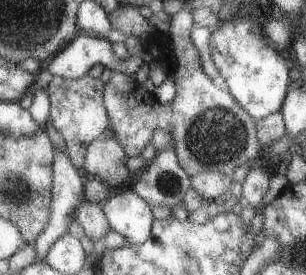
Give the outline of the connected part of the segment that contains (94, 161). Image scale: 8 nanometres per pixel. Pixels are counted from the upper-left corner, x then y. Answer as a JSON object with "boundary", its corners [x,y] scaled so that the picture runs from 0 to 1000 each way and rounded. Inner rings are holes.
{"boundary":[[[337,495],[284,535],[271,625],[320,640],[363,676],[395,676],[415,640],[441,636],[408,596],[418,564],[412,535],[373,495]]]}

